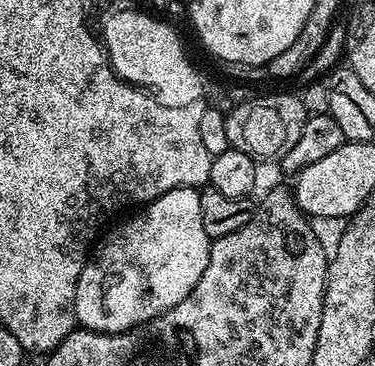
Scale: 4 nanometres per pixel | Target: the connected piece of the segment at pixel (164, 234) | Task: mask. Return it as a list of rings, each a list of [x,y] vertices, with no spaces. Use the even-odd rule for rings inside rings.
[[[198,189],[167,190],[167,194],[155,198],[133,215],[137,214],[123,221],[106,238],[105,245],[92,253],[83,274],[79,274],[73,309],[82,329],[91,332],[126,332],[146,324],[171,310],[171,306],[179,306],[179,302],[183,302],[183,298],[195,290],[195,282],[203,278],[203,270],[207,270],[211,241],[207,230],[203,230],[203,206]]]

